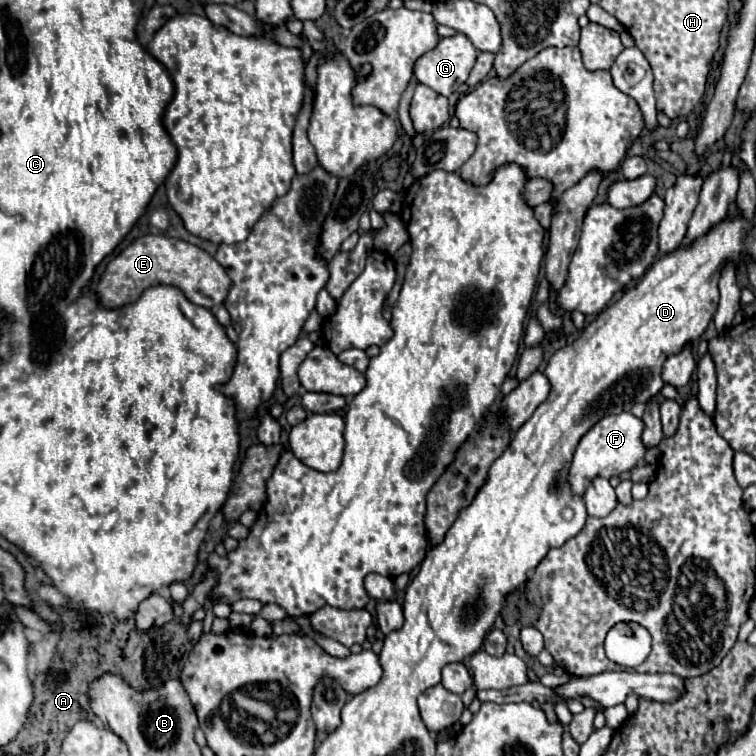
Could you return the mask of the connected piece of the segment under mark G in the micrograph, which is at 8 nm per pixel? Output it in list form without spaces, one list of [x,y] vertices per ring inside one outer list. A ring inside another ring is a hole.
[[[458,32],[450,38],[440,38],[434,50],[416,60],[414,78],[442,96],[450,96],[468,80],[476,56],[478,50],[472,46],[468,36]]]

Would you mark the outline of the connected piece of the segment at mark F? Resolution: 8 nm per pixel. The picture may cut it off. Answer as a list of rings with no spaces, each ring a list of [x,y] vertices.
[[[632,412],[610,414],[610,416],[604,416],[598,424],[594,424],[582,436],[582,440],[574,452],[574,460],[572,460],[570,476],[568,476],[572,490],[578,496],[582,496],[584,488],[588,486],[588,480],[594,480],[596,476],[602,476],[602,478],[620,476],[622,472],[638,466],[646,454],[646,446],[642,442],[642,432],[644,432],[644,422],[640,418],[636,418]]]

